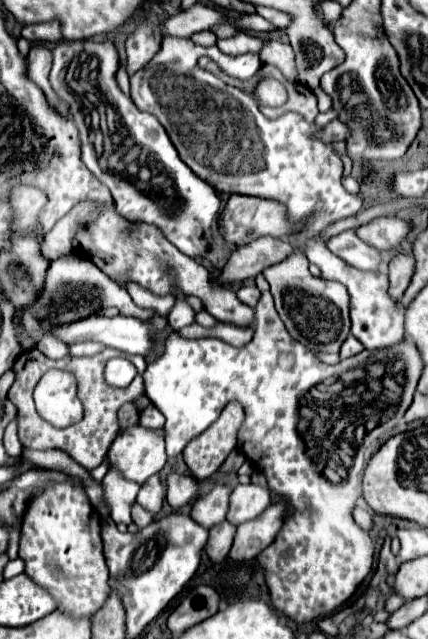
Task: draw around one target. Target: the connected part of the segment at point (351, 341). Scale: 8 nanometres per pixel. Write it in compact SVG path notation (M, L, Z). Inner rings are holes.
M350 334L350 336L344 340L342 348L340 348L340 358L350 358L352 354L358 354L358 352L362 352L362 350L364 350L364 346Z

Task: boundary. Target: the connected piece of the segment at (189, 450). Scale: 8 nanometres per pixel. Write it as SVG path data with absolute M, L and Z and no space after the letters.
M232 402L222 410L220 418L210 428L206 428L200 436L188 442L182 456L196 480L212 476L218 470L218 466L226 460L230 450L236 446L236 432L242 420L242 406Z

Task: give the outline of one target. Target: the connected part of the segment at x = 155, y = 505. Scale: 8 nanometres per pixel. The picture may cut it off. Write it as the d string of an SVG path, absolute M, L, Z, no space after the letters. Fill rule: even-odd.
M158 474L150 476L150 478L142 484L136 502L138 502L142 508L146 508L148 512L152 512L152 514L156 514L156 512L162 508L162 502L164 502L164 486L162 486Z

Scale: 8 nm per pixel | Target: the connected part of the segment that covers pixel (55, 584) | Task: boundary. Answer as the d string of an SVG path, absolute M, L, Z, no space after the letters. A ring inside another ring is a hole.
M70 480L52 482L52 486L46 486L30 498L22 518L18 556L24 560L26 576L38 586L42 586L56 600L56 610L60 610L62 614L68 614L72 618L90 618L104 606L110 596L108 568L102 554L100 516L90 504L82 486L74 486Z

